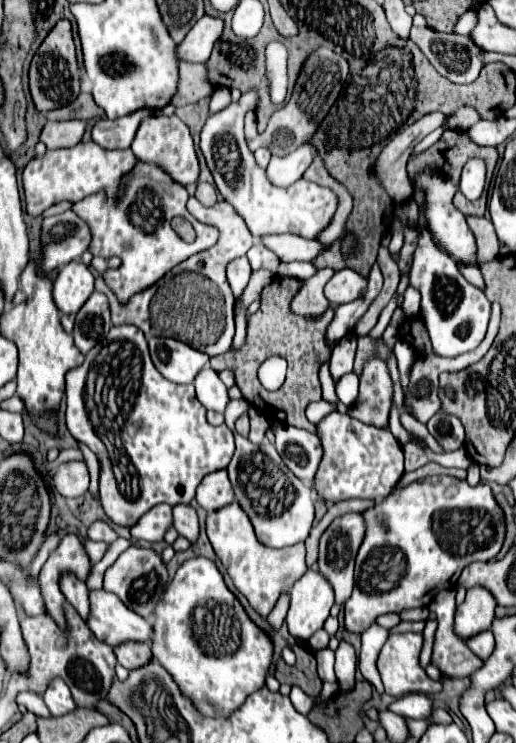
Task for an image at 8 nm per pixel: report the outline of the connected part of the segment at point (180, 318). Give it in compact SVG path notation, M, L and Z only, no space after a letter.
M190 196L188 212L196 220L204 220L206 224L212 224L220 230L220 240L214 248L206 252L198 252L192 258L184 260L160 282L132 296L130 302L124 306L116 300L112 290L108 290L102 276L96 278L94 290L102 290L108 296L112 324L116 326L134 324L146 334L146 338L152 338L152 336L176 338L212 358L212 356L224 354L230 348L232 336L234 336L234 314L232 314L234 298L226 280L226 266L230 260L244 256L248 248L254 244L254 240L244 218L240 218L226 200L216 202L214 206L202 206L194 196Z

